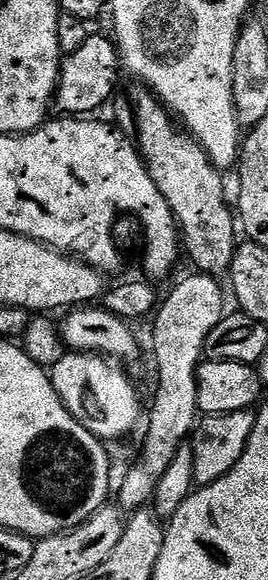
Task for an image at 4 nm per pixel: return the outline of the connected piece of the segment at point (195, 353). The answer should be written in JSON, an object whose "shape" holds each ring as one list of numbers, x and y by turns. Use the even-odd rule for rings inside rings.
{"shape":[[193,272,190,278,185,278,169,295,160,299,155,310,153,322,153,354,157,357,157,396,153,400,153,411,148,411,149,427,145,430,145,439,141,442,141,455,137,463,125,474,121,482,121,491,116,491,115,498,122,509,134,510,148,507,153,501,153,493,157,491,157,482,167,472,171,460,175,460,175,452,190,441,191,435,199,421,197,408,197,367,203,361,207,336,219,324,227,313,225,294,216,277,212,274]]}

